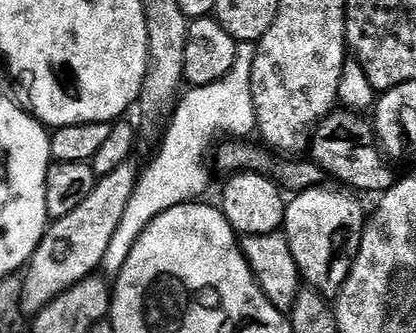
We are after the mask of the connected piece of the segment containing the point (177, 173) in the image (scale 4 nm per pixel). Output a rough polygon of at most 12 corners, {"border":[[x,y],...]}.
{"border":[[252,66],[183,92],[102,264],[119,275],[152,220],[207,196],[218,135],[256,131]]}

